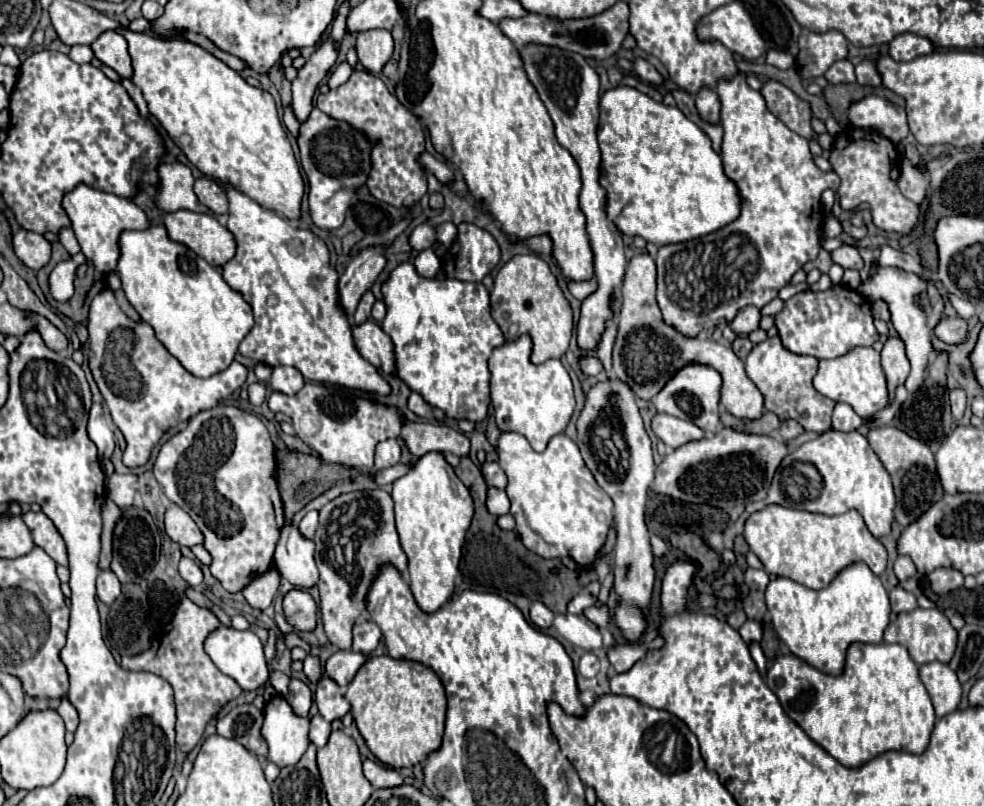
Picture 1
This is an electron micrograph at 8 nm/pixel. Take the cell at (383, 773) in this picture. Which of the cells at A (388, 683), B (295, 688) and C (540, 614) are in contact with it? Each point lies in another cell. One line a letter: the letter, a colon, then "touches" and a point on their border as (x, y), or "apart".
A: touches (386, 764)
B: apart
C: apart

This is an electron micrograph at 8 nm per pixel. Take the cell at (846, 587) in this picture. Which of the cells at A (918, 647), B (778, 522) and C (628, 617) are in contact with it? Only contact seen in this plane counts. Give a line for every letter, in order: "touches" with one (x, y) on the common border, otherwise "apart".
A: touches (884, 630)
B: touches (832, 578)
C: apart

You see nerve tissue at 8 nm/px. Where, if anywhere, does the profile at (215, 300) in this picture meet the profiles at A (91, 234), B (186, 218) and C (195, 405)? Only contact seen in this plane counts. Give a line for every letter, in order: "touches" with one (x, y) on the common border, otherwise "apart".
A: touches (119, 237)
B: touches (188, 247)
C: touches (177, 358)

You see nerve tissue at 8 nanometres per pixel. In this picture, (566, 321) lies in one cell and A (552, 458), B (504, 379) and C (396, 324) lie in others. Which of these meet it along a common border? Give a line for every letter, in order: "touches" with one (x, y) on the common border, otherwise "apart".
A: apart
B: touches (532, 348)
C: touches (494, 318)

